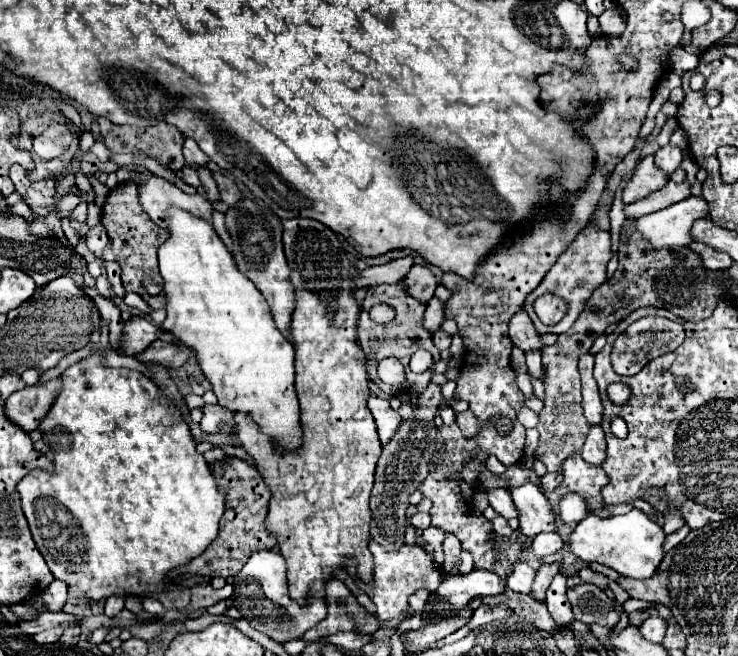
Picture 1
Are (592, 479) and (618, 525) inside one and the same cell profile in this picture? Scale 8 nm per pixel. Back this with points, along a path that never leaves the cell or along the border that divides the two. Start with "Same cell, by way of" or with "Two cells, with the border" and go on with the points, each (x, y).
Two cells, with the border (590, 513), (596, 514), (597, 516), (599, 516), (599, 518), (609, 518), (609, 516), (612, 515)

